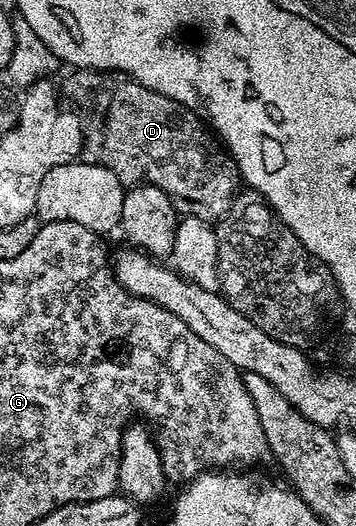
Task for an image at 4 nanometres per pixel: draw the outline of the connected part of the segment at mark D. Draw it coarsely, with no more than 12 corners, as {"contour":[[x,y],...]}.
{"contour":[[134,82],[107,104],[101,164],[226,216],[239,169],[181,102]]}

